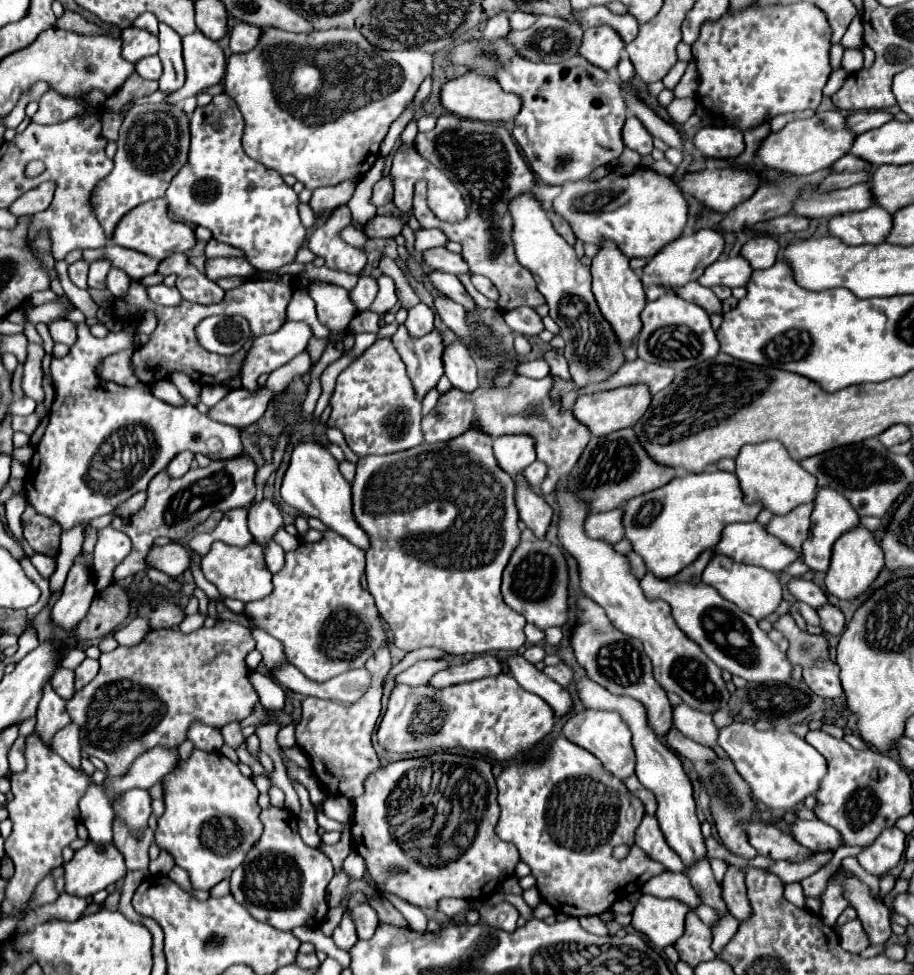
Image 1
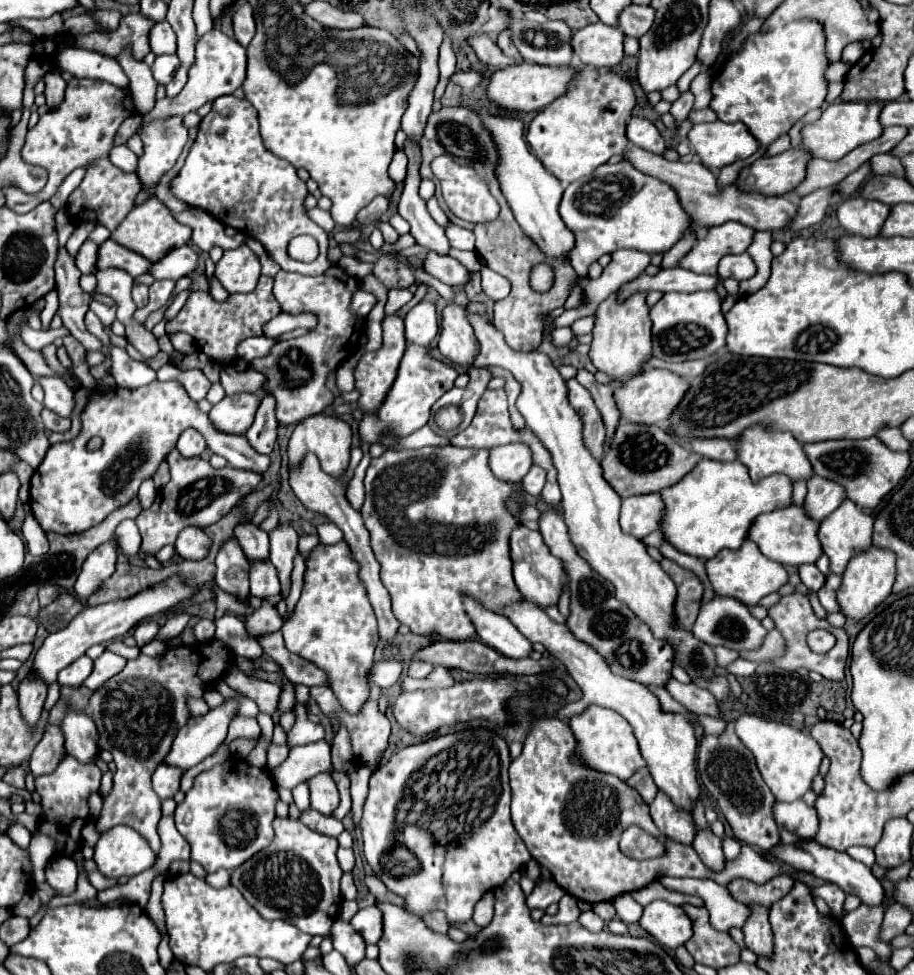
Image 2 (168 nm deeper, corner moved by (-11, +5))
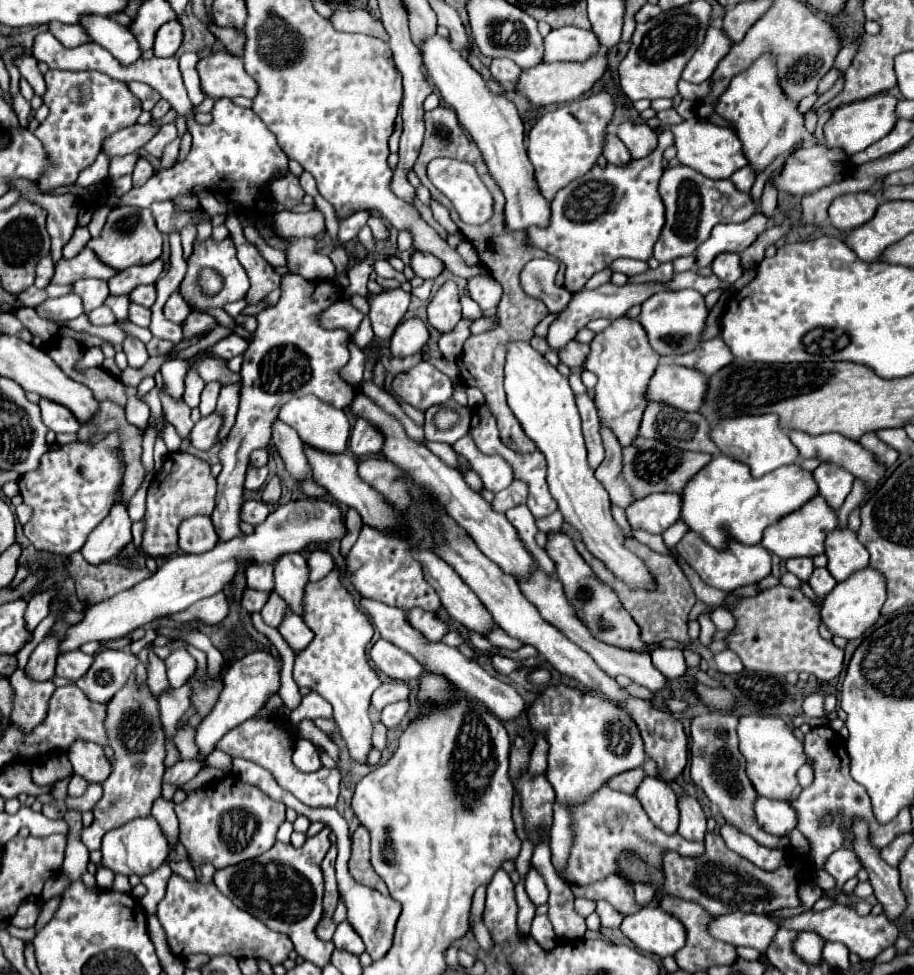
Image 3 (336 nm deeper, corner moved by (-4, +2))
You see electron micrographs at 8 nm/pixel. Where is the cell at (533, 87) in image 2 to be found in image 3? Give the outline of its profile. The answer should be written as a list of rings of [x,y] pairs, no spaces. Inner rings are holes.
[[[598,53],[596,57],[590,57],[584,63],[540,63],[532,69],[522,71],[518,81],[514,83],[514,91],[522,93],[532,105],[552,105],[552,103],[566,103],[576,97],[580,97],[584,91],[588,91],[604,73],[606,69],[606,57],[604,53]]]

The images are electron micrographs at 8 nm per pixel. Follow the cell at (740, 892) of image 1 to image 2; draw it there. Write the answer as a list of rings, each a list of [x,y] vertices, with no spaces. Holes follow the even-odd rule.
[[[751,906],[751,920],[747,920],[747,926],[743,926],[745,944],[751,952],[763,958],[773,956],[773,934],[767,918],[767,910],[763,906]]]

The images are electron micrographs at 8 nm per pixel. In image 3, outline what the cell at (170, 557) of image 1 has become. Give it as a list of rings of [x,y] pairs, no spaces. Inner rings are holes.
[[[192,517],[186,519],[178,529],[178,545],[182,553],[206,553],[216,545],[216,531],[210,517]]]

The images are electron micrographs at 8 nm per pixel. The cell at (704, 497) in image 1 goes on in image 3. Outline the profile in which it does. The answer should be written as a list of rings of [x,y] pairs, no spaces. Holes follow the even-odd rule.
[[[726,455],[714,457],[706,469],[700,469],[684,487],[682,495],[682,521],[688,531],[698,533],[714,549],[728,549],[730,541],[742,545],[756,545],[762,531],[780,517],[796,511],[816,495],[812,473],[802,471],[800,465],[774,469],[772,473],[752,479],[748,465],[742,465]]]

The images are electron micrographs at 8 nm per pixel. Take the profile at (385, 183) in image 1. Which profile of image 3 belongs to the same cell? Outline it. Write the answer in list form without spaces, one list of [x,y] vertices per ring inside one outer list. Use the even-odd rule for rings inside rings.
[[[366,209],[366,211],[356,211],[352,217],[348,217],[346,221],[342,221],[340,223],[340,233],[338,233],[338,239],[342,241],[342,243],[346,243],[346,241],[350,241],[350,239],[354,239],[356,235],[358,235],[358,231],[366,225],[366,221],[370,219],[370,211]]]

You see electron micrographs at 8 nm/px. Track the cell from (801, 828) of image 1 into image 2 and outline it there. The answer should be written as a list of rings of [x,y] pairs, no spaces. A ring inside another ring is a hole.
[[[803,800],[795,802],[775,802],[773,818],[777,826],[801,836],[803,840],[811,840],[815,830],[819,828],[819,818],[813,806],[807,806]]]

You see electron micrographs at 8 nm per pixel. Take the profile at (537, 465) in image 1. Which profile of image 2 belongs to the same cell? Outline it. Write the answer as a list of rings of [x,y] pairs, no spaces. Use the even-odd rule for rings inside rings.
[[[533,466],[527,476],[521,480],[521,488],[525,494],[531,494],[531,496],[539,496],[541,490],[545,486],[545,470],[539,468],[539,466]]]

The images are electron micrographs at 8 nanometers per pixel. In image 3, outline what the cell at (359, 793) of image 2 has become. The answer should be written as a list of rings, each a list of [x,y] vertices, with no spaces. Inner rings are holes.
[[[381,722],[373,725],[372,742],[376,750],[382,751],[386,747],[387,728]]]

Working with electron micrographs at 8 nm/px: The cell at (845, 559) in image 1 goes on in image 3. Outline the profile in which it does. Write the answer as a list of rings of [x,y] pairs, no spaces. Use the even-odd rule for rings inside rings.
[[[864,567],[856,573],[852,573],[848,579],[838,583],[832,593],[824,597],[822,605],[822,621],[830,629],[832,635],[840,635],[844,639],[856,639],[860,637],[868,627],[872,627],[878,617],[880,609],[886,601],[886,581],[882,573],[876,573],[872,567]]]

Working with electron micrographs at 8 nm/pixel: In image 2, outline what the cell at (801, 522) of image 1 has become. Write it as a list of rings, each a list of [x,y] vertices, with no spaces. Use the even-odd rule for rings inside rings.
[[[817,474],[807,480],[807,490],[807,512],[809,516],[815,516],[819,522],[833,510],[837,510],[843,500],[847,500],[845,488],[841,484],[827,478],[819,478]]]

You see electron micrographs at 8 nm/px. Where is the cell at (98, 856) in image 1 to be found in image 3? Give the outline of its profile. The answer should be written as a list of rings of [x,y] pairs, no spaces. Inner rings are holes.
[[[154,817],[132,819],[126,825],[108,831],[102,839],[102,867],[114,871],[116,875],[144,877],[146,873],[152,873],[152,869],[158,869],[166,857],[168,857],[168,841]]]

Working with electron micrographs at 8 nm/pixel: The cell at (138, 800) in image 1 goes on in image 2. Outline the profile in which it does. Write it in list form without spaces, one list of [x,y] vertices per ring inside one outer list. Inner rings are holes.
[[[161,764],[155,774],[153,774],[153,790],[159,792],[159,798],[171,798],[177,790],[179,790],[179,782],[185,770],[169,766],[169,764]]]

